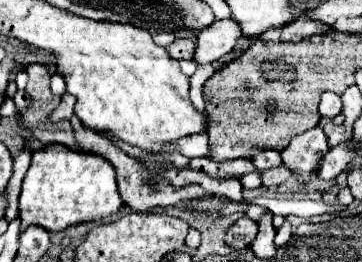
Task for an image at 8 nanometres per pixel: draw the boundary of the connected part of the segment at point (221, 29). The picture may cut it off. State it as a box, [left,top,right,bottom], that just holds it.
[192,19,242,65]

